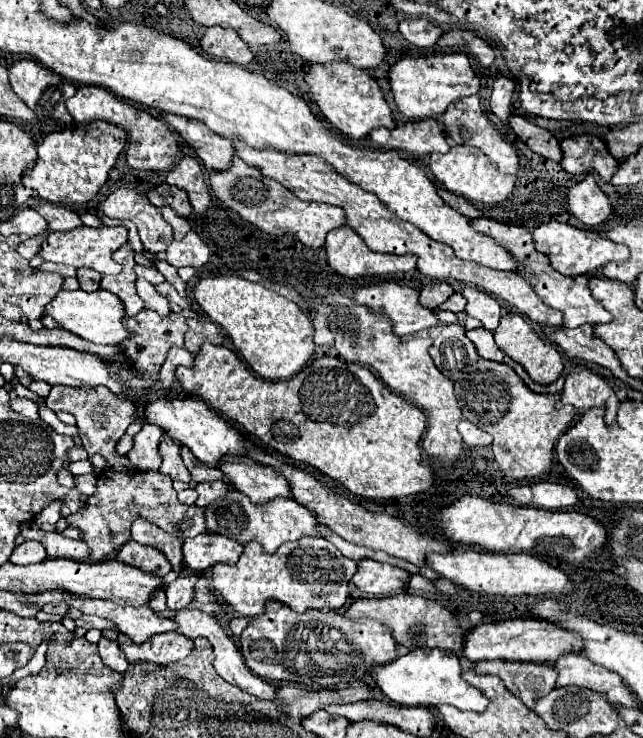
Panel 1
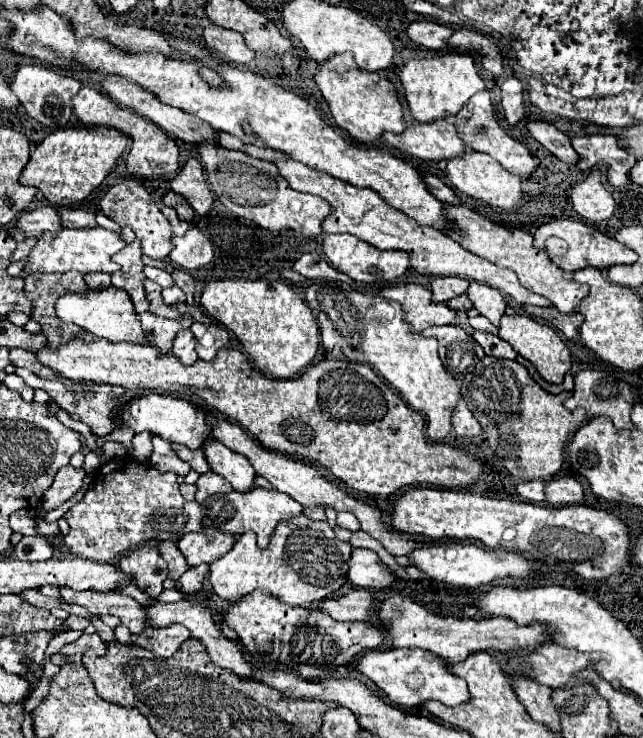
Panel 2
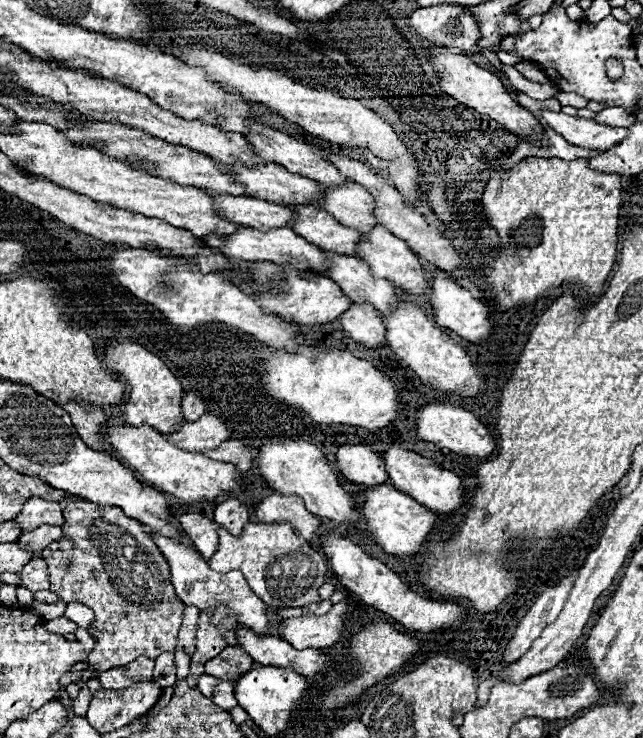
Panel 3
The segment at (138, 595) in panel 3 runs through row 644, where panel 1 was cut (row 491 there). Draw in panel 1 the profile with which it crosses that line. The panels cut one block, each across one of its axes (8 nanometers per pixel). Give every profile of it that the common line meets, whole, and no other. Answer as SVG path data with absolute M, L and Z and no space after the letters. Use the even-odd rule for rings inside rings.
M104 470L98 478L96 492L88 498L88 506L68 516L70 526L80 528L84 532L84 542L90 546L92 560L104 560L108 554L120 550L120 546L130 538L132 518L148 518L148 522L176 534L178 538L192 538L206 532L206 516L200 506L184 506L176 498L176 490L172 488L172 478L162 472L140 472L120 474L114 470Z

